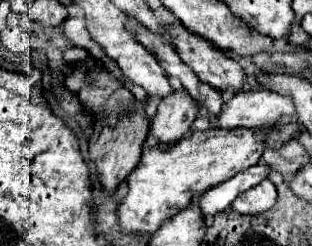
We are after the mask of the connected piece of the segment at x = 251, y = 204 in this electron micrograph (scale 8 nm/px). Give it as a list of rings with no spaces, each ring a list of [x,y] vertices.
[[[265,178],[251,190],[239,194],[235,198],[235,202],[231,204],[231,208],[239,214],[261,214],[263,210],[271,210],[271,206],[275,206],[275,202],[277,202],[277,190],[275,190],[273,182]]]

